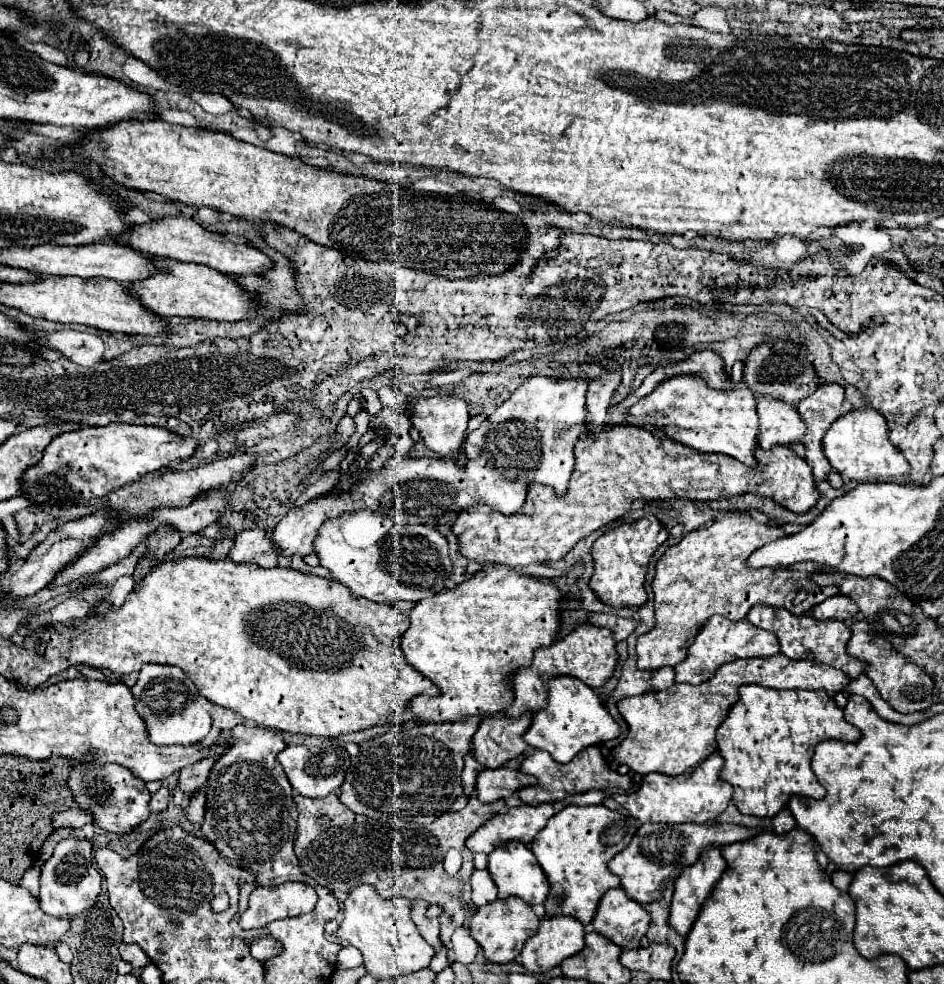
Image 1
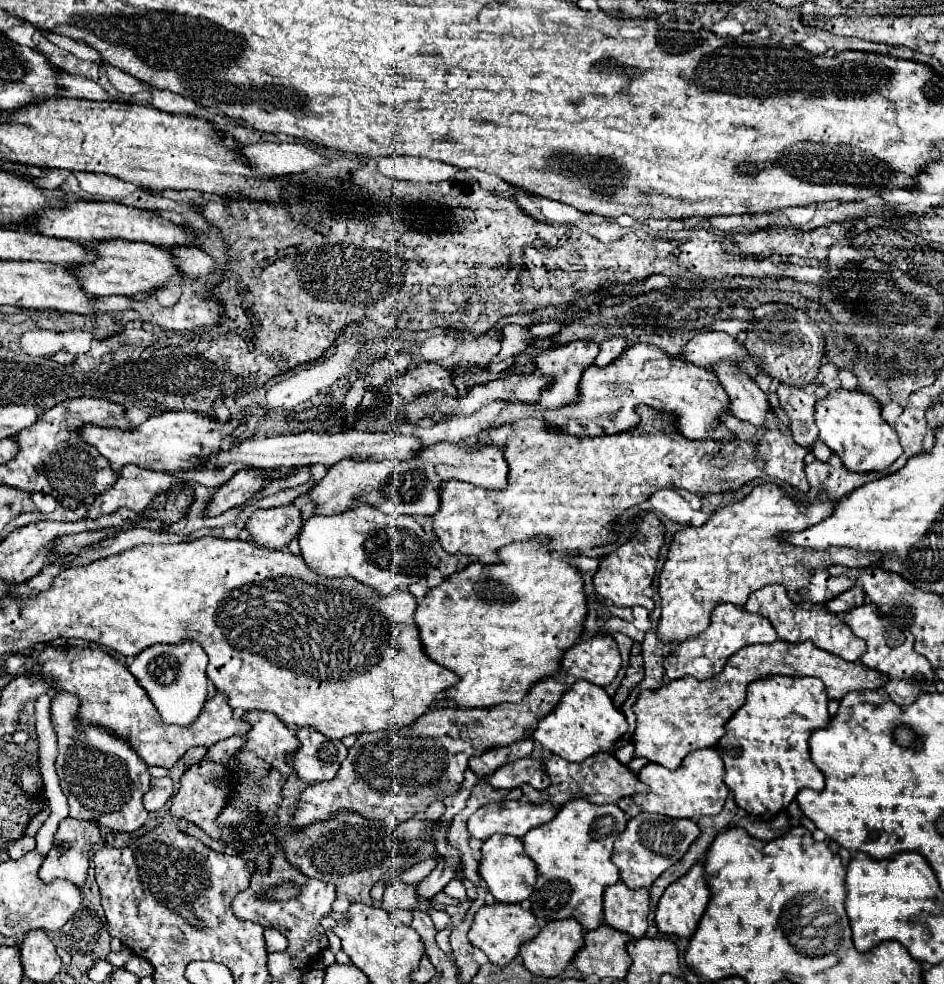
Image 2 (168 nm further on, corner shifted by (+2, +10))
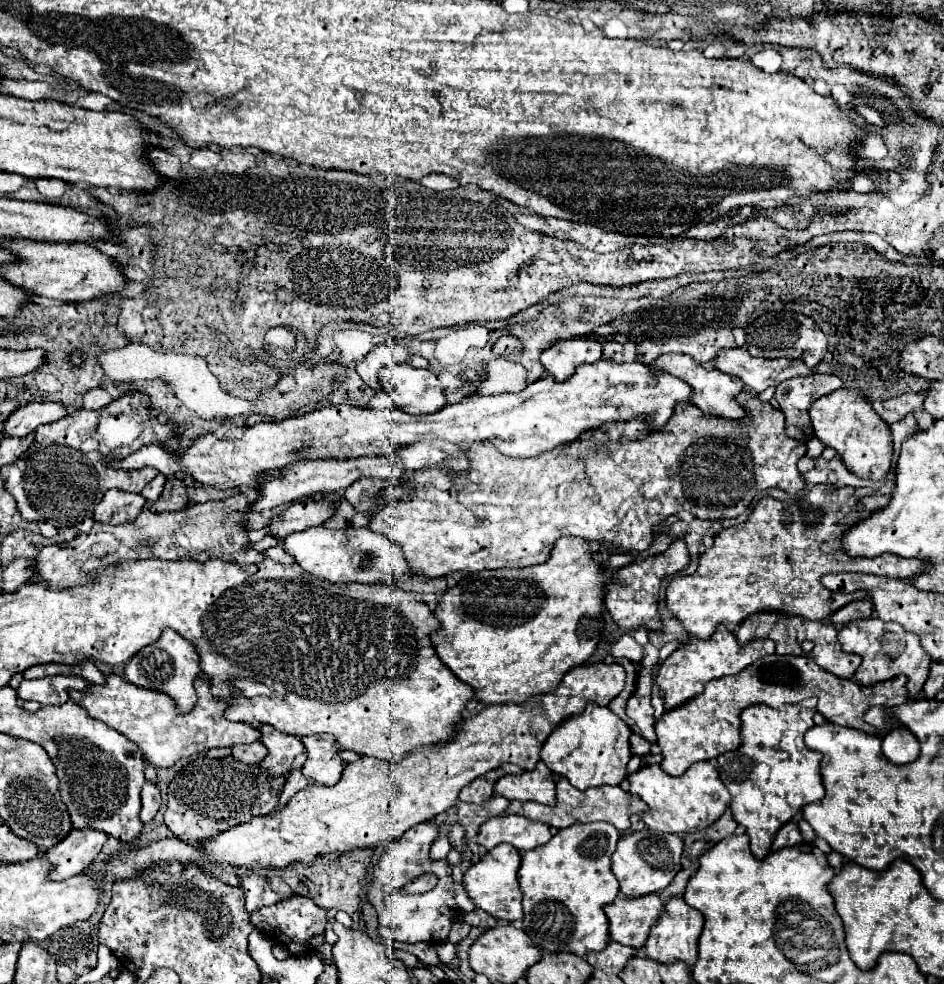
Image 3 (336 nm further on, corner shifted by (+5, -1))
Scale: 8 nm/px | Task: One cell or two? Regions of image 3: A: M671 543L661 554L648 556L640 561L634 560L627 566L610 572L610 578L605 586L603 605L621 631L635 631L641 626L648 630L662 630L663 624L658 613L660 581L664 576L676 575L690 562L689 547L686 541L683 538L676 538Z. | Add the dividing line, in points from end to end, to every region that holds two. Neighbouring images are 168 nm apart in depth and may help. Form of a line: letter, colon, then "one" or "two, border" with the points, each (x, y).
A: one

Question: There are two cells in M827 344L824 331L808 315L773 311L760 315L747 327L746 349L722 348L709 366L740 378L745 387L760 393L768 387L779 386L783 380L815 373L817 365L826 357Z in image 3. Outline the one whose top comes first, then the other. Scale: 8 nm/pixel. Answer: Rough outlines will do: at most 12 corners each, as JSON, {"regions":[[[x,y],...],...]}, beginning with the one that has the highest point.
{"regions":[[[760,315],[746,329],[753,357],[816,368],[828,340],[808,315]],[[722,348],[709,366],[757,393],[816,371],[800,359]]]}

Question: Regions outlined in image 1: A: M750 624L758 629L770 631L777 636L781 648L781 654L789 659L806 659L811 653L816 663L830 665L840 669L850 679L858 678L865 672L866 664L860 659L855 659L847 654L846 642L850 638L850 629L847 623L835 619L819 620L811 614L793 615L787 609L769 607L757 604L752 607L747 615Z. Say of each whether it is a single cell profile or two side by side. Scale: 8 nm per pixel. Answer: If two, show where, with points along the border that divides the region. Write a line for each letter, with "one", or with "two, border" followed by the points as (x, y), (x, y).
A: one

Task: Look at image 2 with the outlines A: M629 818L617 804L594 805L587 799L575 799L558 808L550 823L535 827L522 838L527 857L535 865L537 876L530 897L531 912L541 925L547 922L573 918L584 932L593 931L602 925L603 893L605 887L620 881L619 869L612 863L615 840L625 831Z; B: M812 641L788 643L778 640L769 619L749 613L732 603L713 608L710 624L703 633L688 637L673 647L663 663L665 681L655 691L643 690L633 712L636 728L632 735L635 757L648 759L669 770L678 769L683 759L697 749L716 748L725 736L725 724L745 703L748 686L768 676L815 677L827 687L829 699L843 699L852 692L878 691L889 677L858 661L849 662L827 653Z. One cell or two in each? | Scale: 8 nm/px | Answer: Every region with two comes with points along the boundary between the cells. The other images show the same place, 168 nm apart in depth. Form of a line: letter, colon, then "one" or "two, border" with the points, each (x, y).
A: one
B: two, border (777, 640), (744, 646), (710, 678), (697, 679), (687, 675), (667, 681)

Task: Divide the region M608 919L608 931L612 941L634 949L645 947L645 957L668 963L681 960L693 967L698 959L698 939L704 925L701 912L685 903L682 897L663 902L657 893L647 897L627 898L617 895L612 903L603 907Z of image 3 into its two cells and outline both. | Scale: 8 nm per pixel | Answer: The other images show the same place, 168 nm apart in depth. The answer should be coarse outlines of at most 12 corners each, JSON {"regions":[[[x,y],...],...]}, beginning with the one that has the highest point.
{"regions":[[[657,893],[617,895],[603,910],[610,939],[638,950],[664,911]],[[682,897],[664,902],[645,957],[693,967],[704,925]]]}

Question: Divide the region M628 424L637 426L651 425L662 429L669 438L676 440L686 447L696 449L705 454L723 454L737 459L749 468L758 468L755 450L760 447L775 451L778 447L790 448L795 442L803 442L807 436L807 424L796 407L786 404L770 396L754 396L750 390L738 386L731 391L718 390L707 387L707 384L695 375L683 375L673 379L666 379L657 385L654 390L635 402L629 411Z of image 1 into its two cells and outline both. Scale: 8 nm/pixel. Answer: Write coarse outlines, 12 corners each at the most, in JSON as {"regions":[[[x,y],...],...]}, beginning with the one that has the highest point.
{"regions":[[[666,379],[635,402],[651,425],[705,454],[758,468],[757,397]],[[770,396],[757,401],[761,449],[803,442],[796,407]]]}

